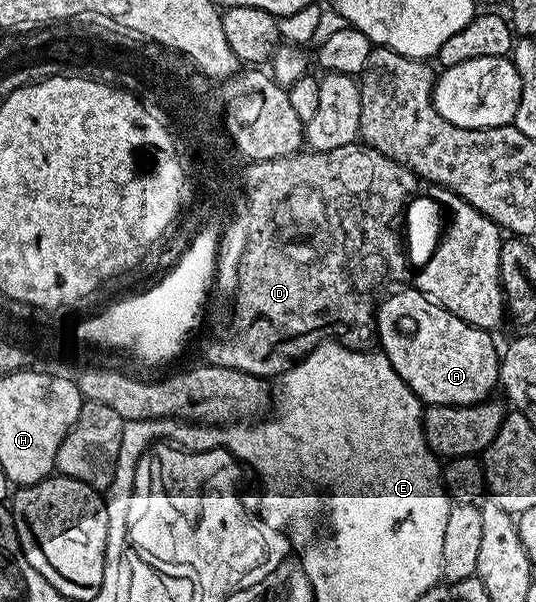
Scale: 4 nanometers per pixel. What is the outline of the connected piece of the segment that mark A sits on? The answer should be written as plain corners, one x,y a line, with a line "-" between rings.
414,287
403,289
392,297
378,302
375,314
375,331
378,348
389,359
393,371
428,406
433,405
478,405
496,392
499,385
500,350
495,350
495,341
490,332
476,325
465,323
448,309
443,309
435,301

